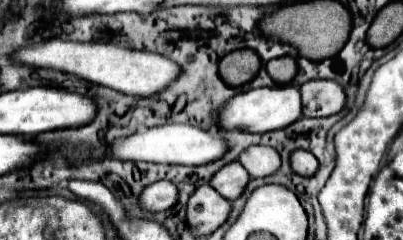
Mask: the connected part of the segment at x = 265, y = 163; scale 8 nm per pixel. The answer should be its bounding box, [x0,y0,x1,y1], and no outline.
[239,146,281,178]

